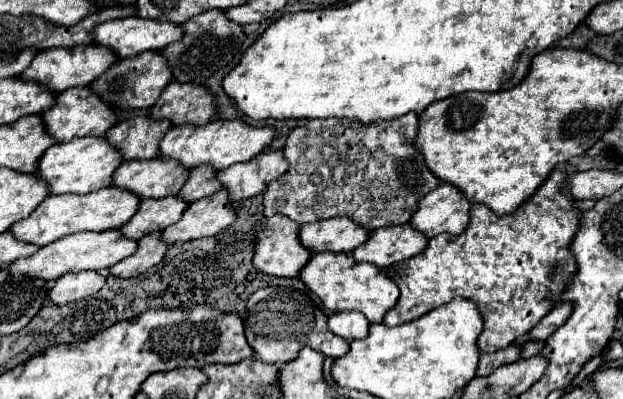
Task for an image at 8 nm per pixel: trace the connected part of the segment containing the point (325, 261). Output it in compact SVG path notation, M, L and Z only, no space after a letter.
M316 252L310 256L308 264L298 274L300 282L312 290L324 306L332 312L348 312L356 310L362 312L370 322L382 322L384 314L396 304L398 300L398 286L374 264L356 262L350 254L336 254L336 252Z

